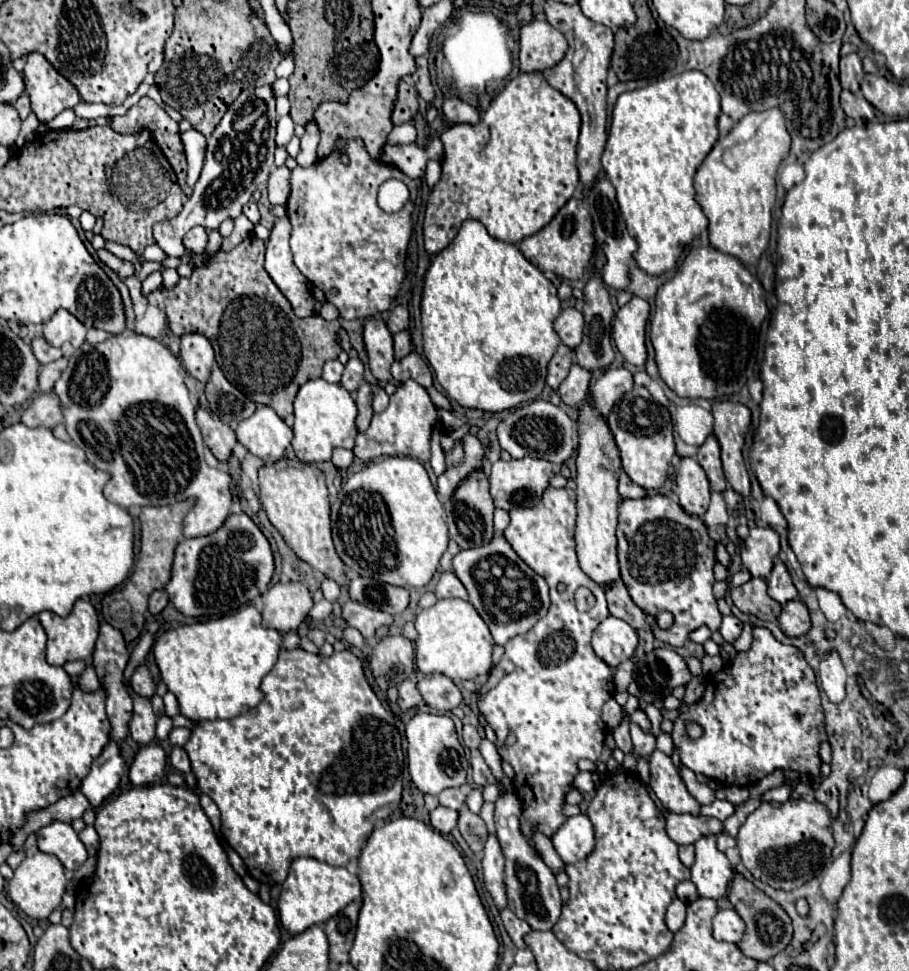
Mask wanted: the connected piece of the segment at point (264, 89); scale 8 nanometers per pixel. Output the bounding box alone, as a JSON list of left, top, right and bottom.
[153,86,275,258]

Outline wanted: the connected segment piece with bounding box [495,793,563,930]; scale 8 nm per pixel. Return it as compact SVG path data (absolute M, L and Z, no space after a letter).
M514 793L500 794L495 802L497 838L505 854L505 892L509 908L533 930L551 930L561 916L561 896L553 870L543 862L535 846L521 830L522 803Z

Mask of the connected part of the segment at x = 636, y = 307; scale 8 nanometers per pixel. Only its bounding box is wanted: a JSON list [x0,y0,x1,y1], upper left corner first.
[613,296,649,366]

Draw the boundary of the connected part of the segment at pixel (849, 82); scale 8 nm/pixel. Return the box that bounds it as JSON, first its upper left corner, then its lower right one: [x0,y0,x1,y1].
[839,52,865,94]

